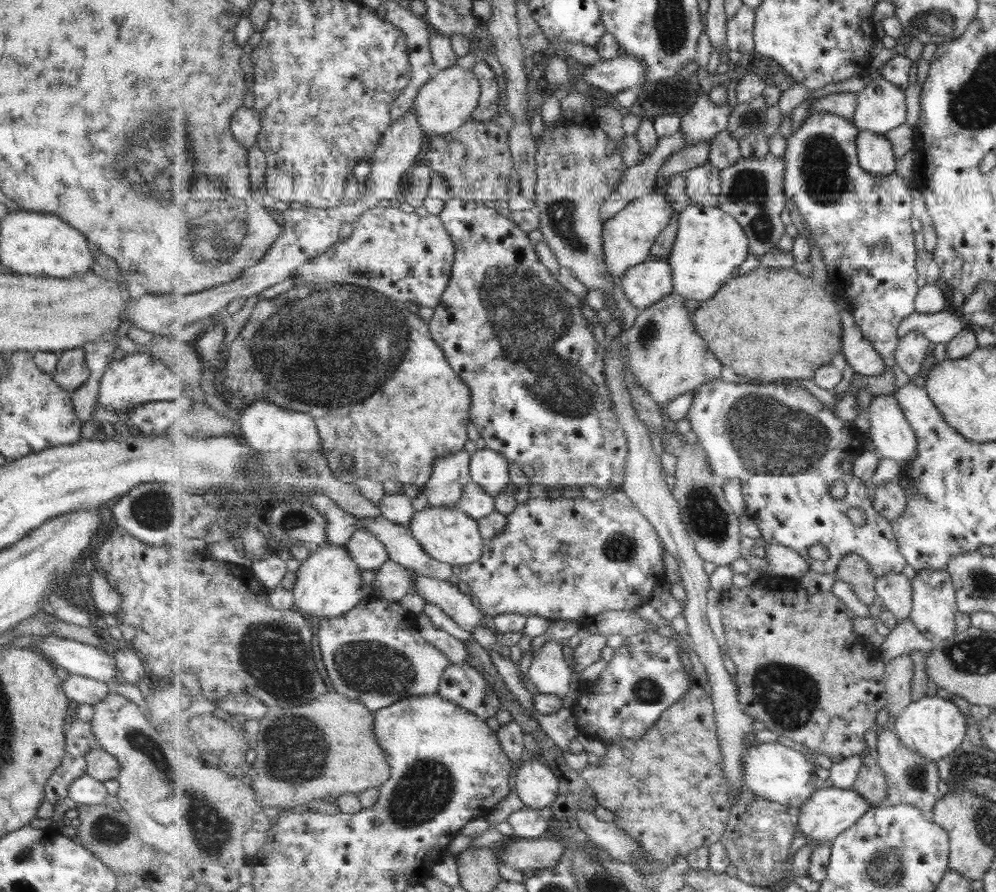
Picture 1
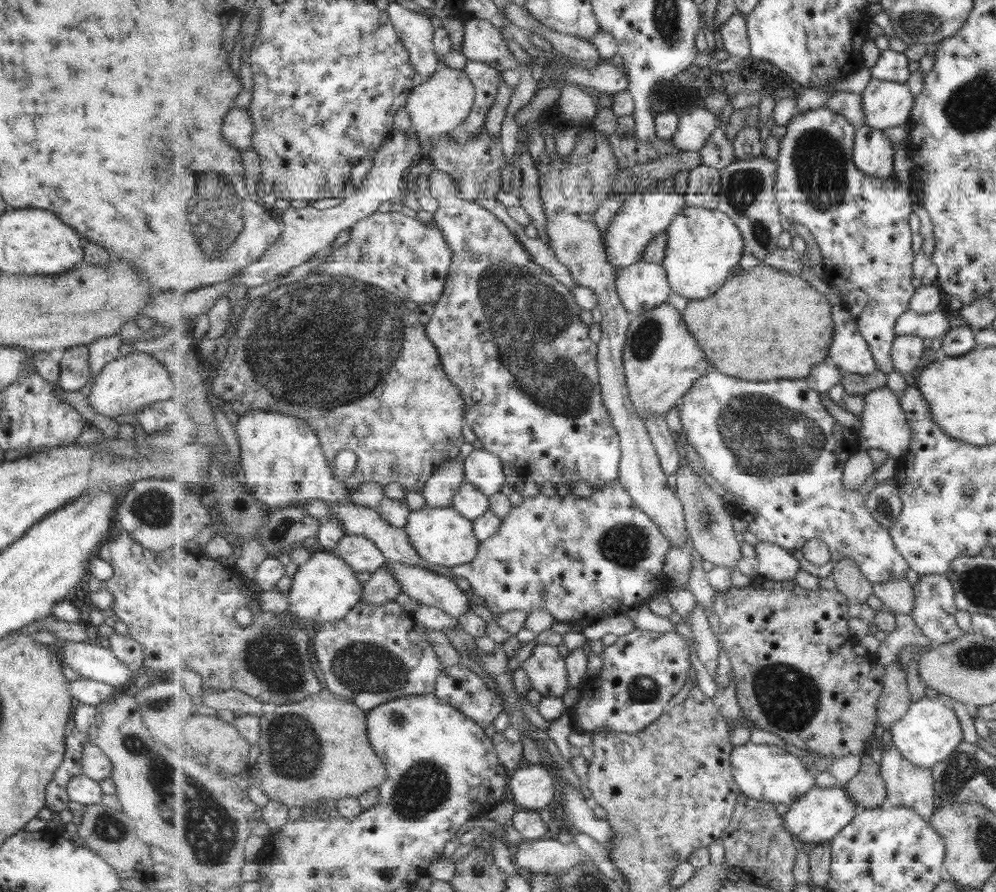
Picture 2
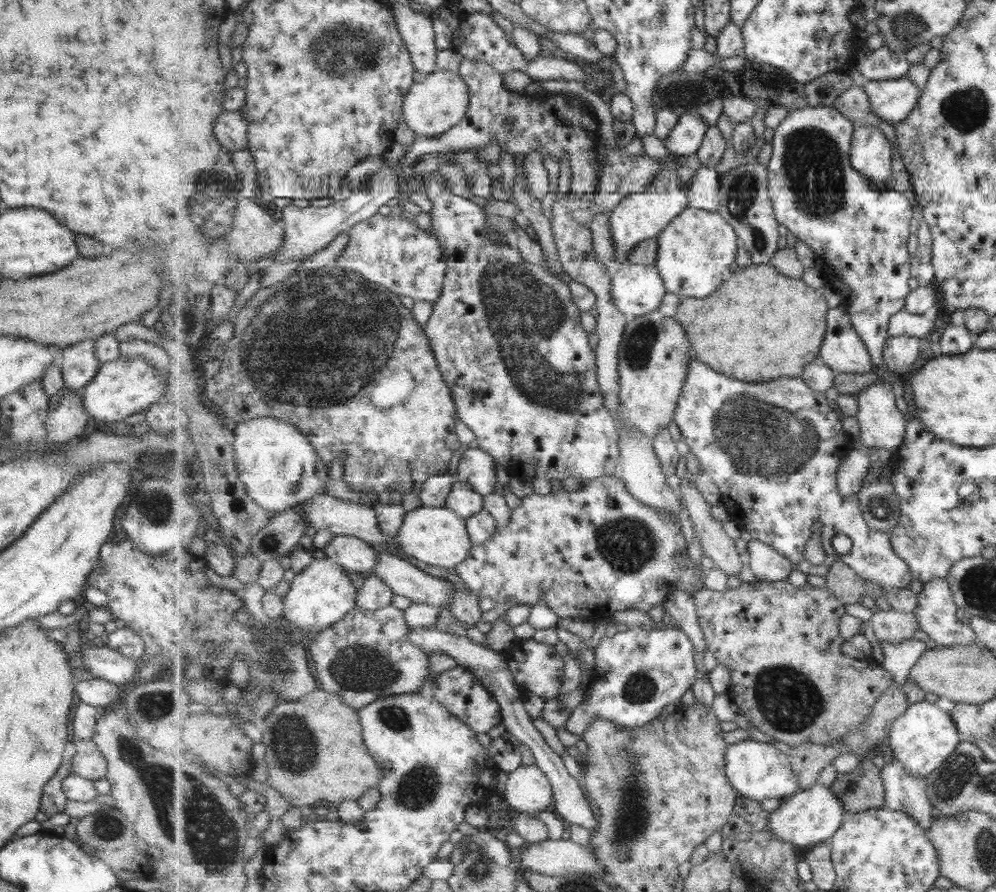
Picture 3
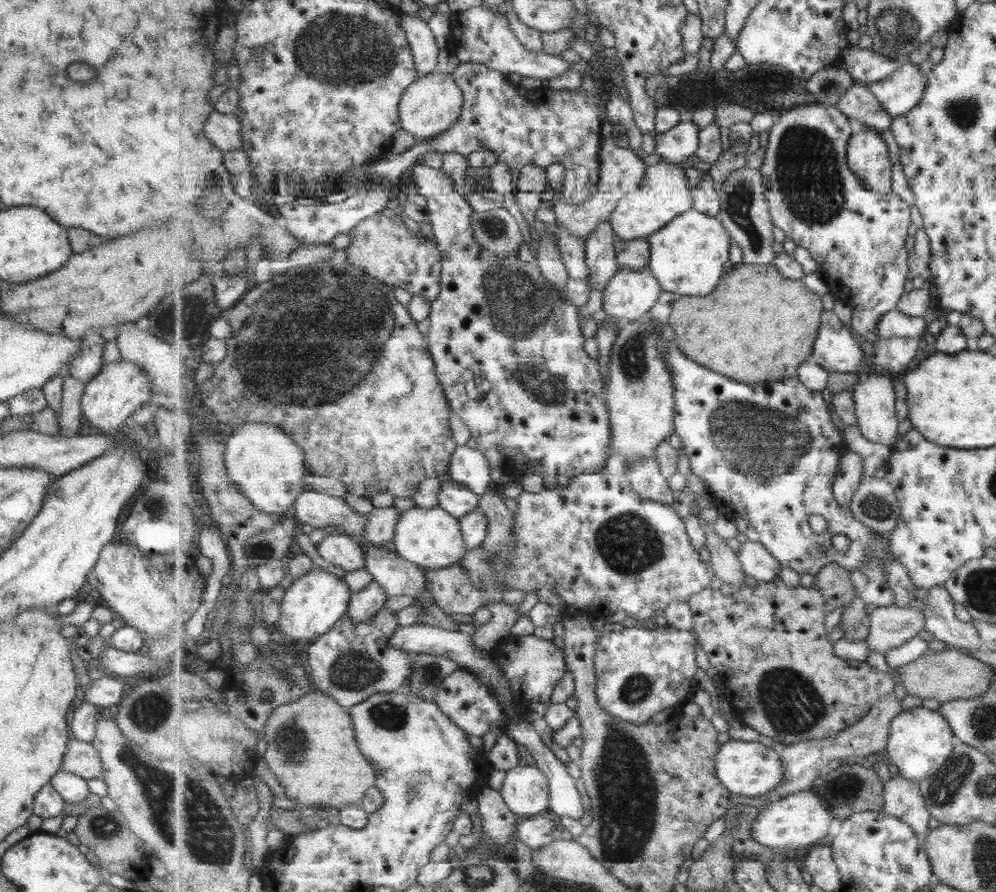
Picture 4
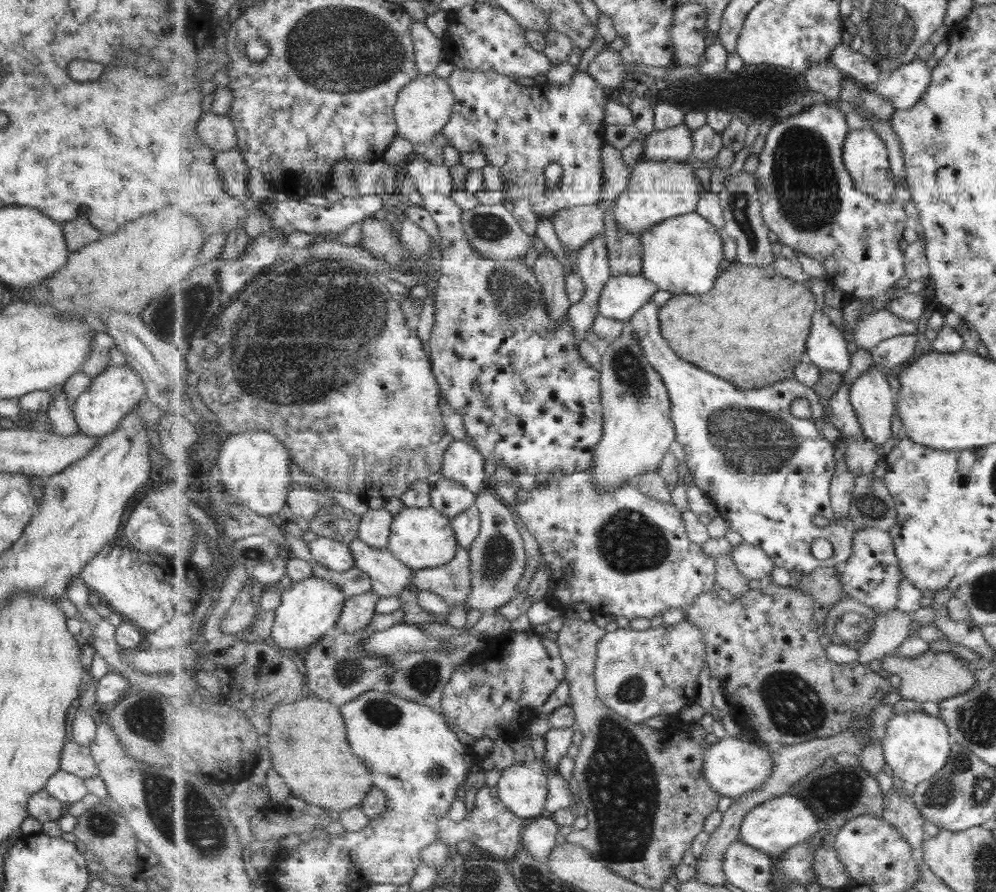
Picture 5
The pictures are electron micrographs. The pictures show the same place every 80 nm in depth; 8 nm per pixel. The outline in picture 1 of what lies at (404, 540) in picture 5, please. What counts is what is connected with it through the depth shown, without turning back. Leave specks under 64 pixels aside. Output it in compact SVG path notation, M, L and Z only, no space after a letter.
M430 506L425 510L417 511L409 527L429 556L452 564L454 567L471 564L484 554L485 538L481 534L479 520L469 516L457 506L452 508Z

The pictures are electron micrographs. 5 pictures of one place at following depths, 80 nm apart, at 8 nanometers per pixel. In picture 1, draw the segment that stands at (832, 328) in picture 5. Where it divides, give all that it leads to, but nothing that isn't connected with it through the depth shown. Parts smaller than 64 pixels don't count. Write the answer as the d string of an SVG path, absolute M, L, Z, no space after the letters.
M841 312L841 321L844 322L844 358L854 373L874 376L887 371L883 357L875 345L865 339L851 312Z

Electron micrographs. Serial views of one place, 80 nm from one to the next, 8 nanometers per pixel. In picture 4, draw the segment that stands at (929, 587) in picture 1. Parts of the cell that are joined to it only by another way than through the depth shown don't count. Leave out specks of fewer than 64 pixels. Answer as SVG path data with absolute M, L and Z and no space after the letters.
M937 586L929 592L923 592L926 602L925 630L933 633L937 640L941 640L950 648L980 648L979 632L971 622L962 622L955 616L955 601L947 587Z

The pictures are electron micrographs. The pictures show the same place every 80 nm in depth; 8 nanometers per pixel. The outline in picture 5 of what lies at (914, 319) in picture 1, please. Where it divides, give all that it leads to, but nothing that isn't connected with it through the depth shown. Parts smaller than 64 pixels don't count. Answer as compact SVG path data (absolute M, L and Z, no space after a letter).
M877 309L869 312L863 320L854 323L854 337L857 348L870 352L885 340L897 336L917 334L917 321L907 321L891 313L891 310Z

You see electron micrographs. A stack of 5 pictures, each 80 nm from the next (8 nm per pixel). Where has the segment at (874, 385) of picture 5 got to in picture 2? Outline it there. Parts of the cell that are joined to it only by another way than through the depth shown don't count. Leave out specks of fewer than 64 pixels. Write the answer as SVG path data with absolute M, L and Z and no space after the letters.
M877 388L865 394L864 397L865 410L859 417L862 426L857 434L858 440L861 441L861 450L879 449L894 460L902 460L909 454L913 436L901 400L892 394L889 388Z

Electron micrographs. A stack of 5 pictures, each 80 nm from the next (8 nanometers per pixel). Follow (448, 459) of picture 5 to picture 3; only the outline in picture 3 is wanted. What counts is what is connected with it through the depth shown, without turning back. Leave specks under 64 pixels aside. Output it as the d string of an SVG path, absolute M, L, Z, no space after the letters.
M468 448L458 462L456 478L485 496L495 492L495 486L499 484L496 466L495 459L489 453Z

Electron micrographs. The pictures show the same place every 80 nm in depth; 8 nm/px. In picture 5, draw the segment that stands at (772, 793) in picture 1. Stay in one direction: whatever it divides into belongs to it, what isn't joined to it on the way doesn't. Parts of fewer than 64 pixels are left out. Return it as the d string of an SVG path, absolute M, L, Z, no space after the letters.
M725 736L720 741L713 743L704 754L704 778L713 785L713 789L719 790L723 797L739 797L757 789L763 788L763 784L770 779L774 762L770 748L759 747L753 741L743 742L739 737Z

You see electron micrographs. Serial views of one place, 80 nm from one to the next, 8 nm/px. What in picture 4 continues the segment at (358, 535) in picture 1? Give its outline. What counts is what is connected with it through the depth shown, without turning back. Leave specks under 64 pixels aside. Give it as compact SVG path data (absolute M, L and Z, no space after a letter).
M329 534L315 547L327 563L340 566L344 571L366 568L362 543L349 535Z

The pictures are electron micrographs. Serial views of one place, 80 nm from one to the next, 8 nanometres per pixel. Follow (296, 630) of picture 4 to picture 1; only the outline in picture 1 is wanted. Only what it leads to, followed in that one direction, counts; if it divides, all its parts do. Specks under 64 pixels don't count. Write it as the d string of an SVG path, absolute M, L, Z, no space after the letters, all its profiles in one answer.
M323 544L314 549L306 561L302 561L296 573L296 583L292 590L295 595L295 610L301 613L312 614L313 620L329 616L337 618L343 616L353 608L356 608L372 592L371 586L367 586L361 578L360 565L353 560L352 553L344 545Z

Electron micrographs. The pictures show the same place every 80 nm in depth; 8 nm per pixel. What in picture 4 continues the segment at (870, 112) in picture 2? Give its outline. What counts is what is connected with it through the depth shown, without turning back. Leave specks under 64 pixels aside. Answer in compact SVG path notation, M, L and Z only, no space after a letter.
M906 60L898 71L880 82L867 83L866 86L876 94L883 110L895 118L907 115L917 107L917 104L920 104L920 100L924 98L928 80L917 64Z

